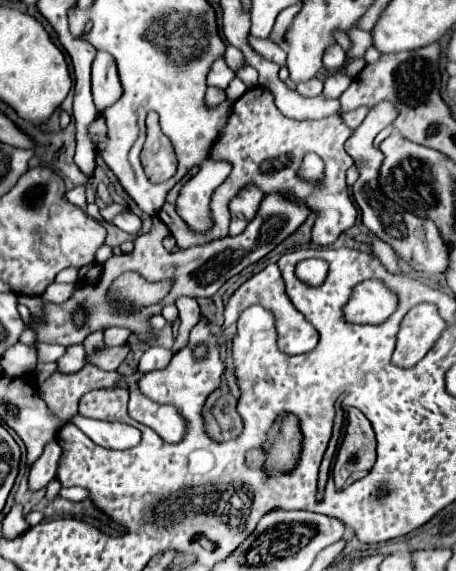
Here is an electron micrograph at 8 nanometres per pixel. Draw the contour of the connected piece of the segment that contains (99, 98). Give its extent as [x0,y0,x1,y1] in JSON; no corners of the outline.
[92,52,122,112]

